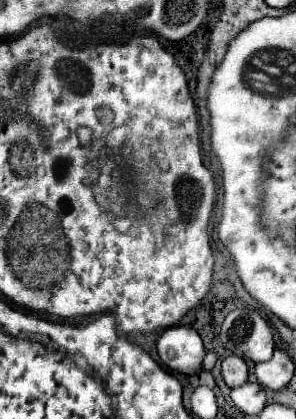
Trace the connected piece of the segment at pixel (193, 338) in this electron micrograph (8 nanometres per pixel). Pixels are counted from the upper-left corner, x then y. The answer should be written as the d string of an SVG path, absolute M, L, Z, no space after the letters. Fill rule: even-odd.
M172 326L158 338L158 356L174 372L192 376L202 368L204 344L198 332L190 326Z

